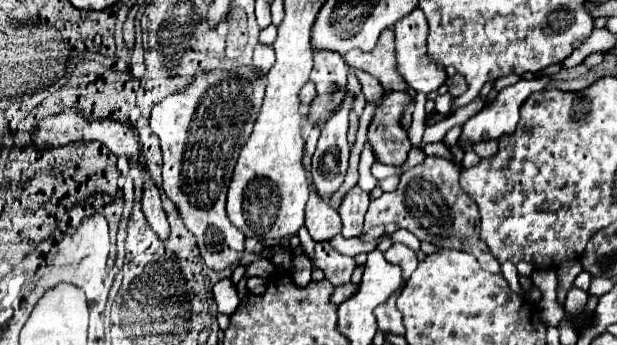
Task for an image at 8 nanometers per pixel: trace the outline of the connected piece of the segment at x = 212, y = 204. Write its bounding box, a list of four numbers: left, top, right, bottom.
[151,64,265,272]

